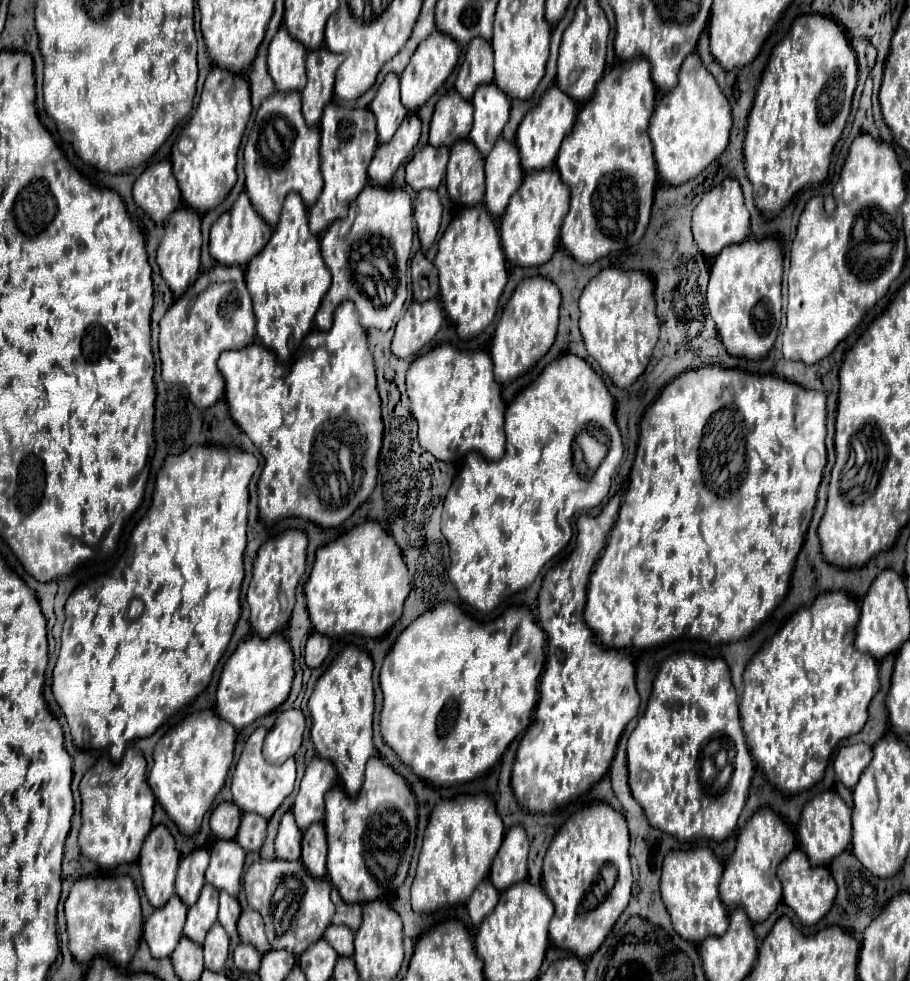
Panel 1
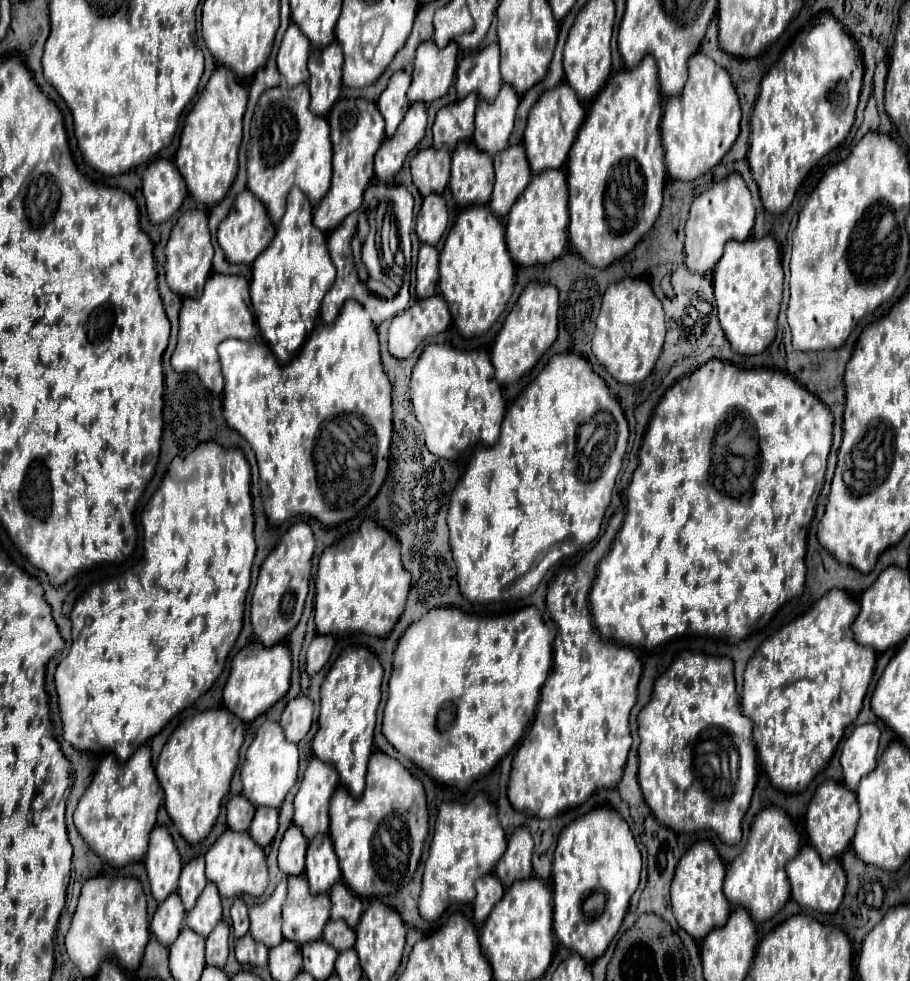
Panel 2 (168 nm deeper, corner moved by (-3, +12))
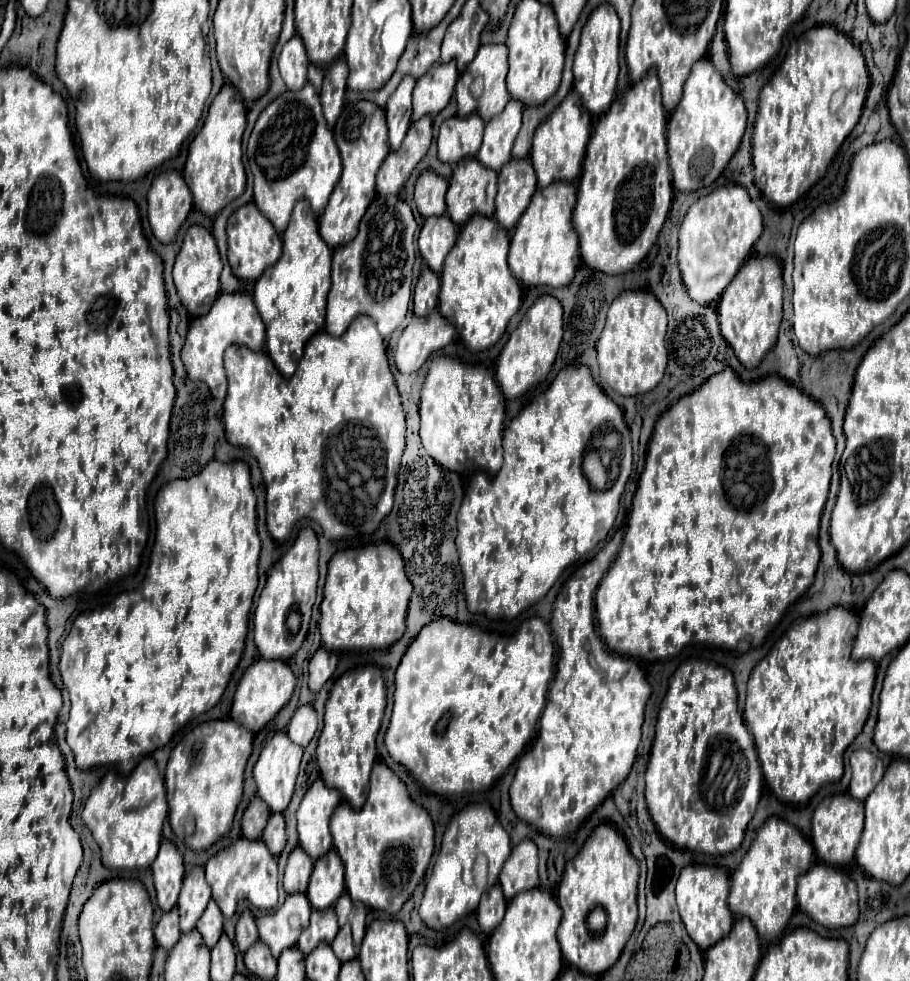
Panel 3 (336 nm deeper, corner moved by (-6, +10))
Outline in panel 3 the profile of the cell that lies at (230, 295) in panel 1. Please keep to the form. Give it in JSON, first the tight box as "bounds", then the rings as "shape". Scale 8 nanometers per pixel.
{"bounds":[182,293,266,399],"shape":[[[220,293],[214,301],[214,307],[206,315],[200,315],[198,319],[190,321],[186,343],[182,347],[182,363],[186,367],[186,373],[192,381],[204,381],[210,387],[212,397],[224,399],[226,397],[226,373],[222,365],[224,349],[232,343],[246,345],[248,349],[262,351],[264,349],[264,337],[266,327],[254,307],[254,301],[246,293]]]}

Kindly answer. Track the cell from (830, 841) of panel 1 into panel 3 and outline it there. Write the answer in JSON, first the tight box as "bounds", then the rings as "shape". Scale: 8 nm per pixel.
{"bounds":[812,793,864,867],"shape":[[[848,793],[824,797],[812,817],[812,845],[816,849],[818,859],[834,867],[850,863],[858,847],[862,829],[864,829],[864,803],[858,803],[858,799],[850,799]]]}

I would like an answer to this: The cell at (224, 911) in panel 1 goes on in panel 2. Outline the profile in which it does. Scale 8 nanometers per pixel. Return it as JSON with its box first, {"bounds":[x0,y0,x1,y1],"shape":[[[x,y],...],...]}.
{"bounds":[231,899,249,937],"shape":[[[235,899],[231,907],[231,919],[233,919],[233,933],[235,937],[243,937],[249,931],[249,917],[247,917],[247,905],[241,899]]]}

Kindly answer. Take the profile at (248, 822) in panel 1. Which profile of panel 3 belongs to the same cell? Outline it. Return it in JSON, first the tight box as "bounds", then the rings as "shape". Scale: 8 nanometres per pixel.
{"bounds":[260,813,286,855],"shape":[[[270,813],[270,819],[266,823],[266,831],[262,833],[260,839],[266,843],[266,847],[268,847],[268,851],[272,855],[278,855],[284,849],[286,833],[284,833],[284,817],[282,817],[282,813]]]}

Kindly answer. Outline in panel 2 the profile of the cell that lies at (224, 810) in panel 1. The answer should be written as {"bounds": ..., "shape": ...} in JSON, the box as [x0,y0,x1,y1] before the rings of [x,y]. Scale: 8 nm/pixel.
{"bounds":[227,795,255,831],"shape":[[[235,795],[227,803],[227,825],[229,825],[229,829],[249,831],[253,815],[255,815],[255,805],[251,805],[243,795]]]}

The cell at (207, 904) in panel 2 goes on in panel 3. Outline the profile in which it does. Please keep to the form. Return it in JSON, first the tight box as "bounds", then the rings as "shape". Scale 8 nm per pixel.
{"bounds":[196,899,224,947],"shape":[[[210,899],[206,911],[202,913],[202,917],[196,923],[196,929],[202,933],[204,943],[208,947],[214,947],[214,943],[222,935],[222,921],[224,921],[222,911],[218,911],[218,905],[214,903],[214,899]]]}

